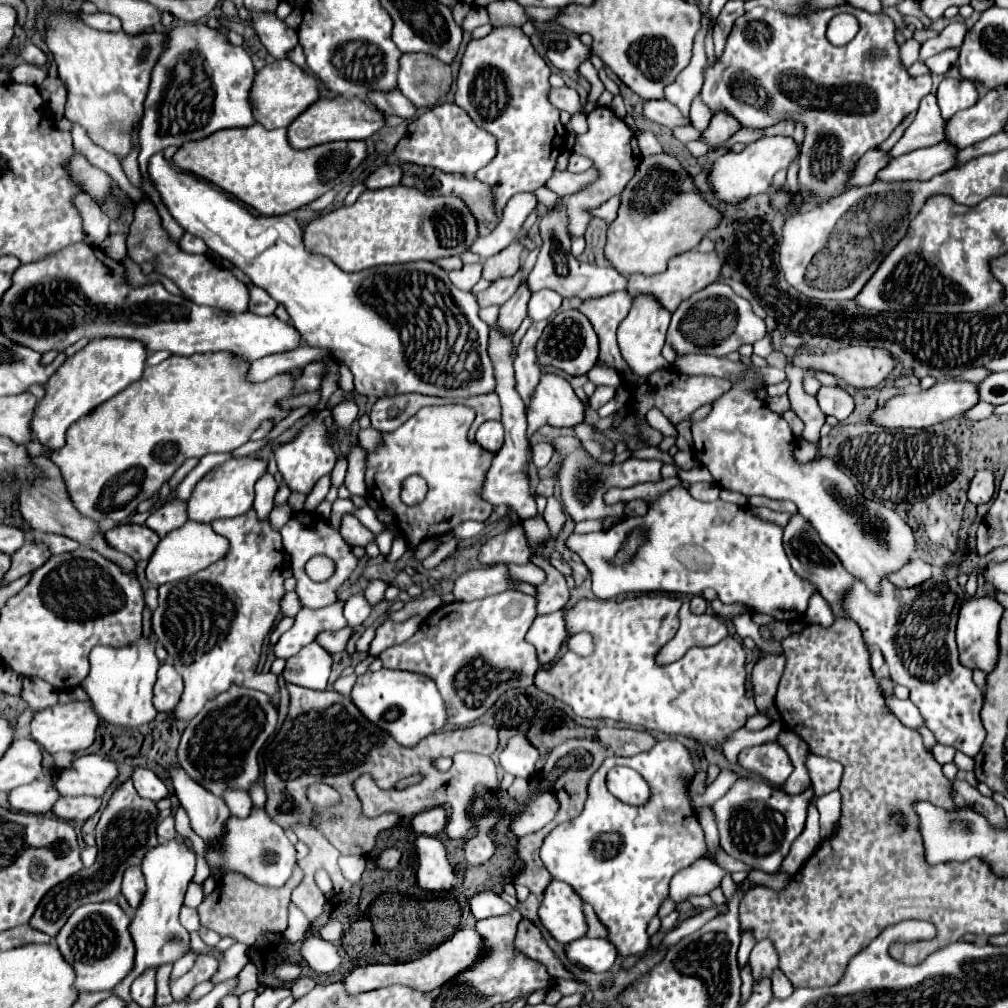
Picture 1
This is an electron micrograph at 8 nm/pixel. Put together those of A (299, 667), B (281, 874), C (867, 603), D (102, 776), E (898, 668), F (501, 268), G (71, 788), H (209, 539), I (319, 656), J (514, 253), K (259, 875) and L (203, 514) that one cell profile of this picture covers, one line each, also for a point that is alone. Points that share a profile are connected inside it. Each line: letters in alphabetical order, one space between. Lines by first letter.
A I
B K
C E
D G
F J
H
L

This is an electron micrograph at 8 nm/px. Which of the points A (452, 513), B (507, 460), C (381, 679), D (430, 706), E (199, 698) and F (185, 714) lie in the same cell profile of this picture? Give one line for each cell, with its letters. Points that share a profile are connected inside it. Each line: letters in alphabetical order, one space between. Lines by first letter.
A
B
C D
E F

